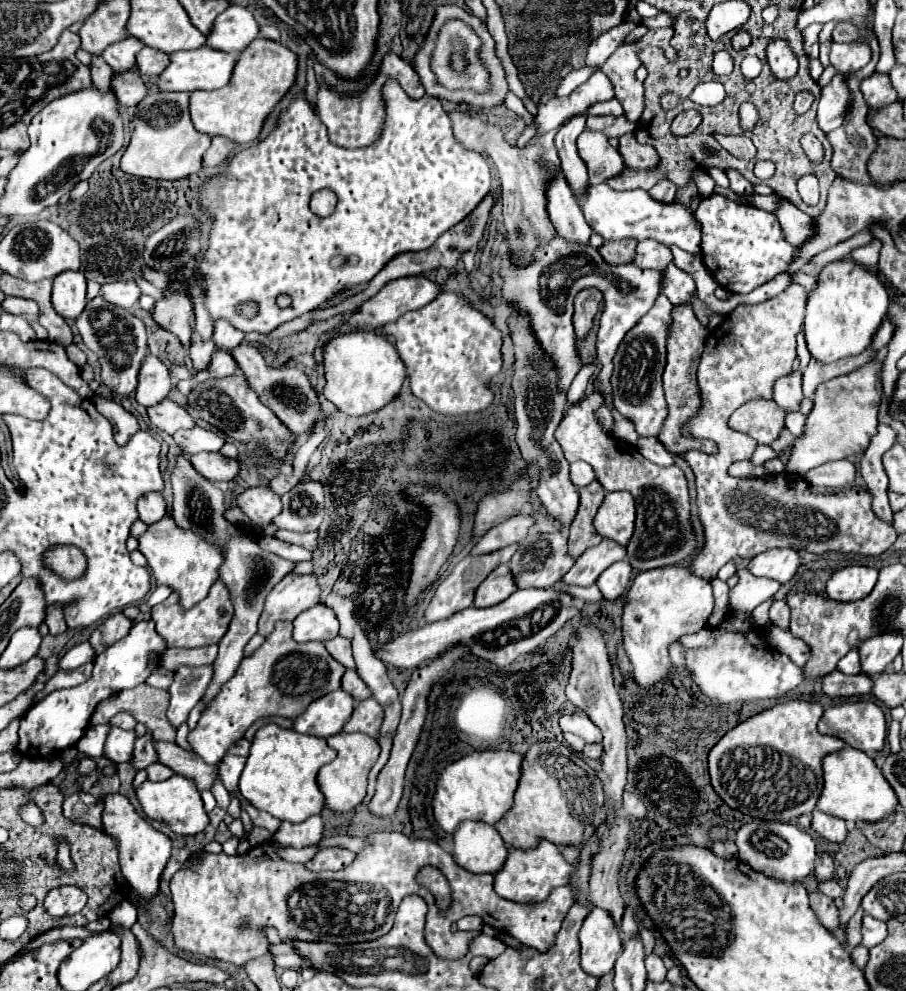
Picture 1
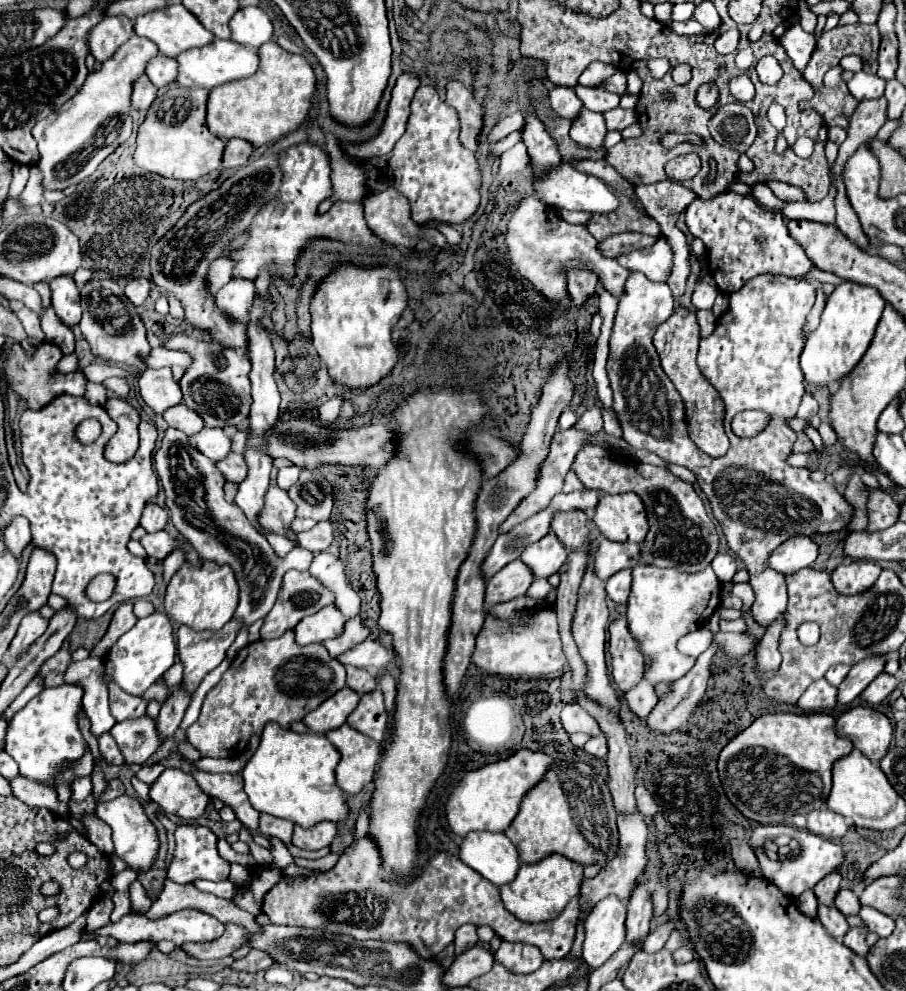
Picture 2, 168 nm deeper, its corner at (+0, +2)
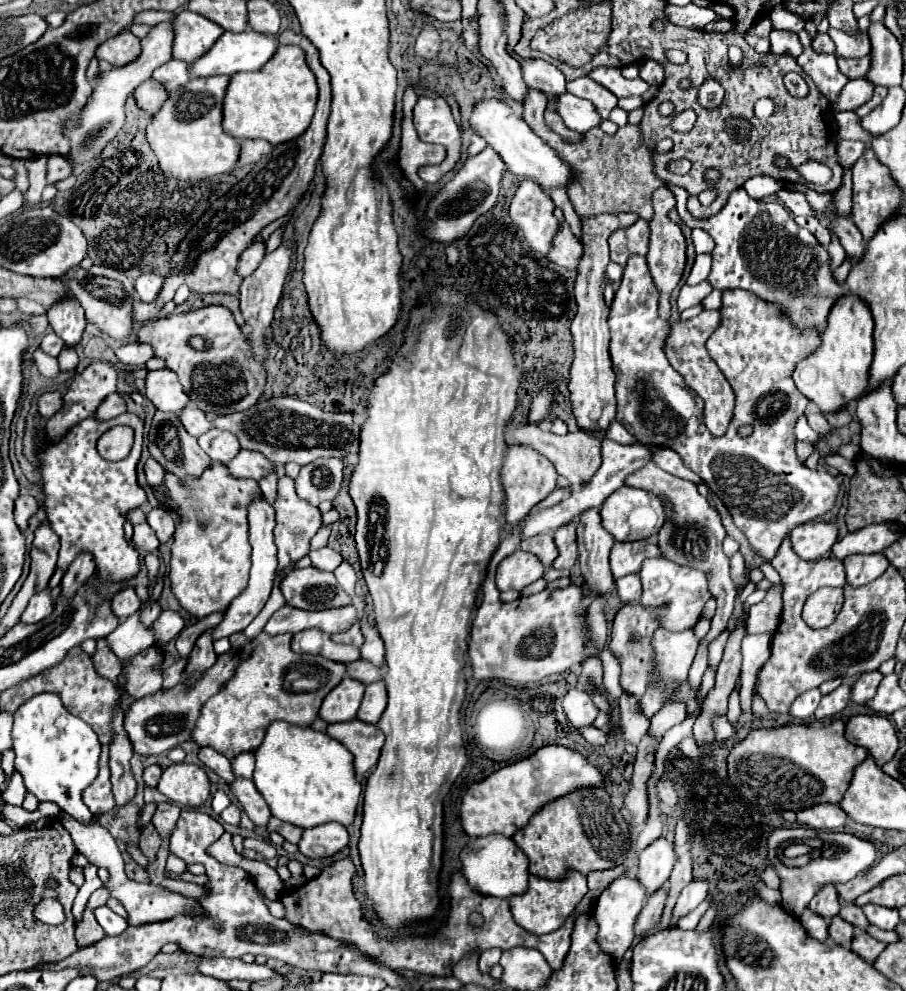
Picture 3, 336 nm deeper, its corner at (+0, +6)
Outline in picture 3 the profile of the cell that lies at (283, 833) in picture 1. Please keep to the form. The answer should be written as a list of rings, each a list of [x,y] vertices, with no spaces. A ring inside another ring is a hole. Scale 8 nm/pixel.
[[[334,822],[304,830],[302,840],[298,844],[300,852],[312,860],[334,856],[344,846],[348,846],[348,832],[342,824],[334,824]]]

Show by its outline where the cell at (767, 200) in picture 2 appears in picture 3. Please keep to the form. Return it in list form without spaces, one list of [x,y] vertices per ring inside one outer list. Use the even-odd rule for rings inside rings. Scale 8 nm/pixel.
[[[778,190],[776,192],[778,194],[778,198],[780,198],[780,202],[788,208],[788,210],[792,210],[796,216],[798,214],[804,214],[804,216],[818,216],[818,212],[808,204],[808,200],[806,200],[806,196],[802,194],[802,192],[794,192],[794,190]]]

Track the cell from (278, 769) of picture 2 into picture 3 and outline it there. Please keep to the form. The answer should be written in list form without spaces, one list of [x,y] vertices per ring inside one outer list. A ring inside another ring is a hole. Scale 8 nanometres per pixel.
[[[274,720],[258,746],[254,784],[270,804],[272,816],[298,828],[314,828],[326,822],[350,826],[362,794],[362,782],[354,772],[354,756],[338,740],[312,728]]]

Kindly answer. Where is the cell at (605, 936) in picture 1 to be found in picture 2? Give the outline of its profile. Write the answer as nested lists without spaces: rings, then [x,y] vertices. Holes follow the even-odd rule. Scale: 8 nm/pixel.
[[[616,896],[600,900],[584,922],[582,960],[590,968],[602,966],[624,942],[626,906]]]

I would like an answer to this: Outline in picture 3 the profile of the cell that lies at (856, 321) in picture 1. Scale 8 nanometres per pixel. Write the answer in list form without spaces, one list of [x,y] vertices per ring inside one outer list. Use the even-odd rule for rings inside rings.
[[[842,296],[842,300],[838,300],[838,304],[834,304],[834,308],[830,310],[828,324],[820,334],[822,346],[812,356],[802,360],[794,370],[794,382],[798,390],[808,400],[812,400],[820,408],[820,412],[840,412],[866,392],[870,364],[874,358],[872,330],[874,320],[870,316],[870,308],[866,308],[866,302],[858,300],[858,296]]]

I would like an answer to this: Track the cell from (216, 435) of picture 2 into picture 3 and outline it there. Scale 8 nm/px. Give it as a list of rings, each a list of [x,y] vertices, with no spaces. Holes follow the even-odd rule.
[[[212,428],[204,436],[200,436],[198,444],[212,458],[212,462],[222,462],[222,464],[228,464],[240,452],[238,438],[232,432],[224,432],[218,428]]]

